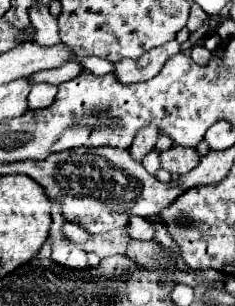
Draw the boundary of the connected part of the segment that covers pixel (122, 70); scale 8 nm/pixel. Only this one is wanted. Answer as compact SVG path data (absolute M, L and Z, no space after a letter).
M176 41L164 43L164 47L154 47L152 51L146 51L140 59L122 59L116 63L116 75L122 83L138 83L138 81L148 81L152 79L162 65L166 63L168 57L180 53L180 45Z

